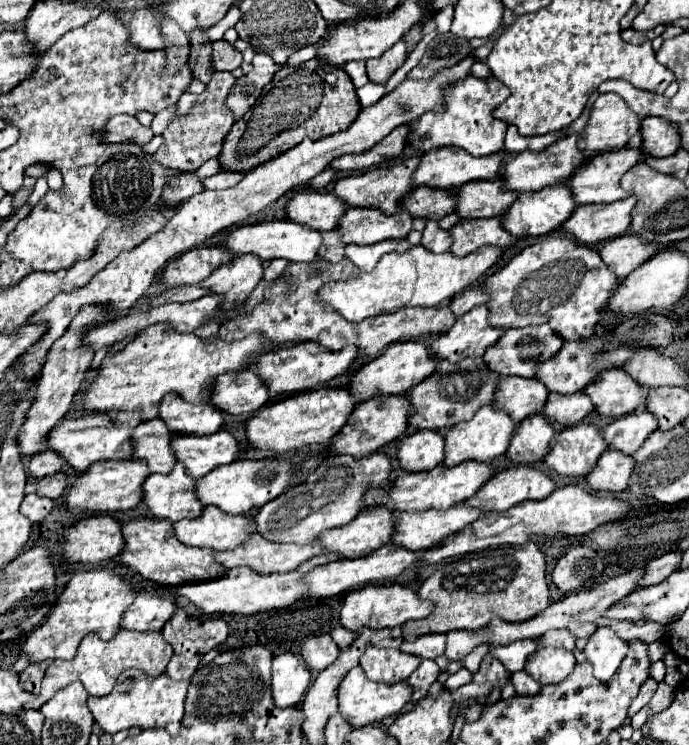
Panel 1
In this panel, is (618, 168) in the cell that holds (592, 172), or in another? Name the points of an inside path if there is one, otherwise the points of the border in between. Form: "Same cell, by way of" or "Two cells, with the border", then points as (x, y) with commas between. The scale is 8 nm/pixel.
Same cell, by way of (594, 174)

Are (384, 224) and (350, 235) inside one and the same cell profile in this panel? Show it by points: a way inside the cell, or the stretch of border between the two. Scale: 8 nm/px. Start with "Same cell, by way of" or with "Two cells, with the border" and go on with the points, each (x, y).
Same cell, by way of (367, 227)

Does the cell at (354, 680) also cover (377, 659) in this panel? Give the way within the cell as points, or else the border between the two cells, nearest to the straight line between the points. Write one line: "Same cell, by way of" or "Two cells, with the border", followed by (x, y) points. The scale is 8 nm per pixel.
Two cells, with the border (359, 666), (365, 671), (365, 675), (369, 679), (373, 679), (373, 681), (393, 684), (402, 680), (408, 680)

